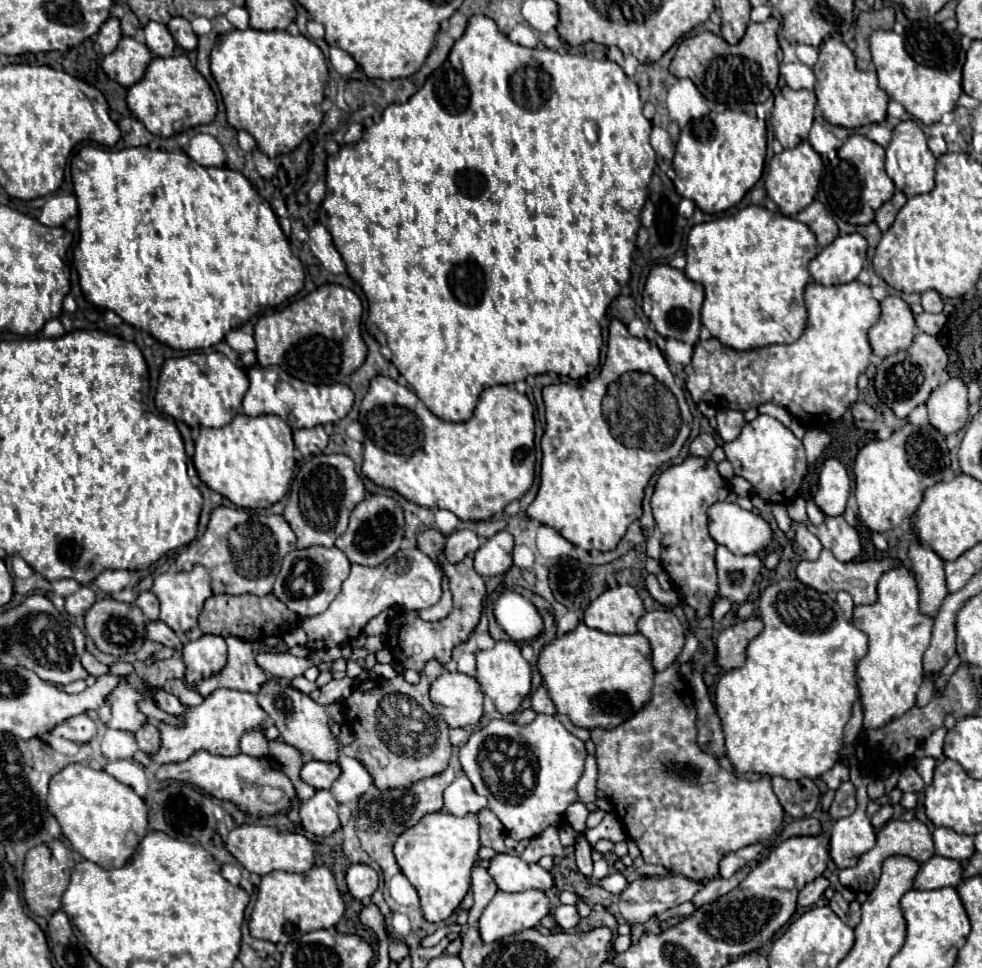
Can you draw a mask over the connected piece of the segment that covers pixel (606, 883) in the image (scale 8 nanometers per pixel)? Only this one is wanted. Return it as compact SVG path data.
M616 873L605 877L603 880L596 882L594 885L598 887L603 887L610 893L619 894L626 888L627 881L622 874Z

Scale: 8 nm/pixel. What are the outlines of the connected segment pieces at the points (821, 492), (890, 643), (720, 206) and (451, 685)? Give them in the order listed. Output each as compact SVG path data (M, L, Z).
M829 458L821 472L817 492L813 494L815 504L825 516L841 516L851 492L851 480L845 466L837 458Z
M897 568L887 572L879 580L879 600L871 606L857 606L853 612L853 624L867 634L869 638L869 650L867 654L857 662L855 676L857 676L857 690L859 690L859 702L863 704L863 730L881 728L883 724L889 724L891 720L903 716L909 708L915 706L917 690L923 682L923 654L927 650L927 644L931 640L931 628L933 620L929 616L923 616L919 612L919 588L915 584L915 578L909 568Z
M713 110L681 128L672 161L677 174L673 180L674 187L683 198L693 200L707 214L725 212L739 204L747 190L761 178L765 148L767 130L763 120L735 110Z
M445 670L431 684L431 702L451 728L479 724L483 716L483 692L473 676Z

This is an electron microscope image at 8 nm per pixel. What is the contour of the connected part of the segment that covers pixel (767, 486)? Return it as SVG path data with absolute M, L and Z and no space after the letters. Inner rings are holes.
M759 414L755 420L743 426L741 434L733 442L725 444L723 448L727 460L733 464L735 474L749 480L755 494L761 496L765 502L789 504L793 498L797 498L801 482L807 474L805 448L803 442L795 438L793 432L785 428L779 420ZM795 460L797 460L797 468L795 468Z

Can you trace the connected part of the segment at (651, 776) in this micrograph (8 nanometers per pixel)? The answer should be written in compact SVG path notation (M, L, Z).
M691 634L671 668L655 674L651 700L631 718L613 730L595 728L591 740L595 742L595 758L599 766L597 788L605 792L615 808L619 820L623 820L629 838L633 838L647 864L665 866L673 874L683 874L691 880L705 882L719 874L719 860L733 850L749 844L767 842L783 824L783 808L771 788L771 778L757 782L737 778L723 770L719 762L705 754L697 746L695 728L695 704L689 694L689 682L679 674L679 668L691 662L697 650L697 638Z

